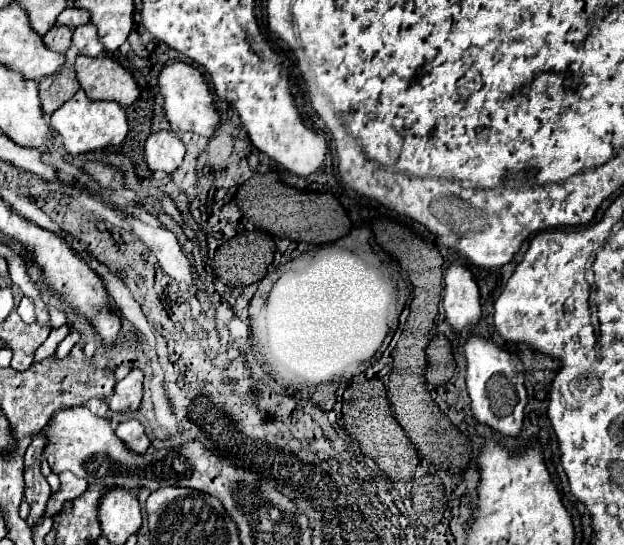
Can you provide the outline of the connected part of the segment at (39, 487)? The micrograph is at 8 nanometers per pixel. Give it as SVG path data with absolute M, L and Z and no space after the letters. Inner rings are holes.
M37 432L31 436L31 444L25 452L25 500L31 504L31 514L27 518L27 524L33 526L37 520L41 520L41 512L45 510L45 504L51 496L51 488L41 474L39 458L45 448L45 434Z

